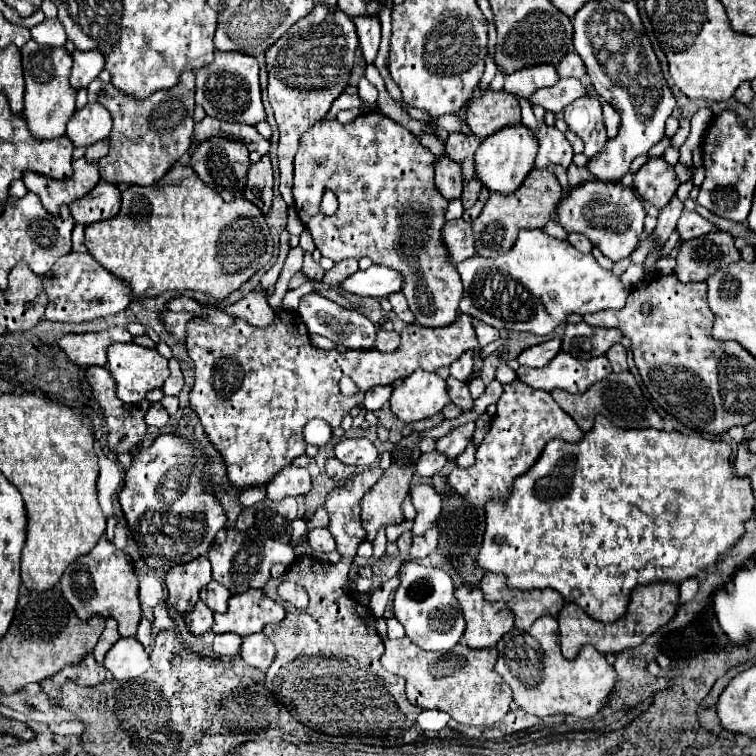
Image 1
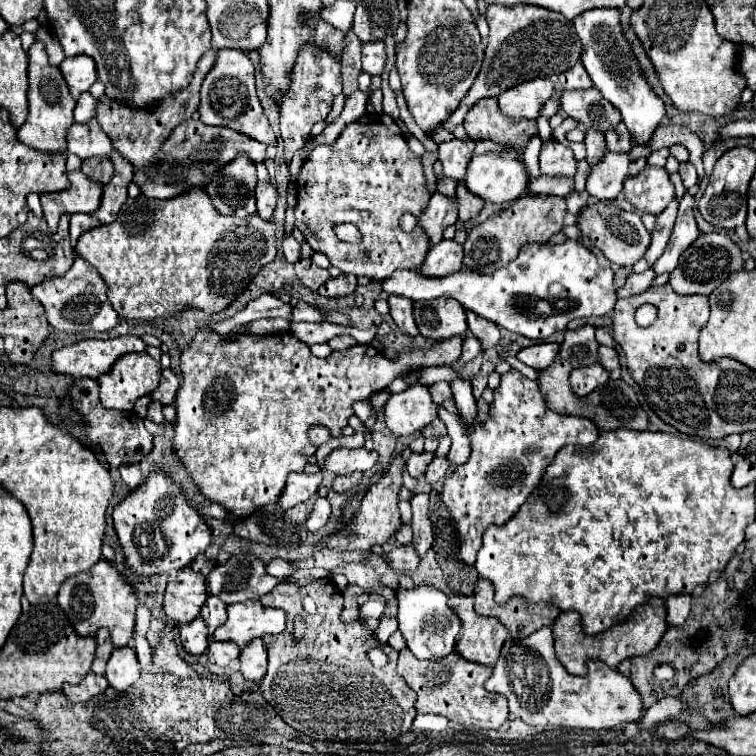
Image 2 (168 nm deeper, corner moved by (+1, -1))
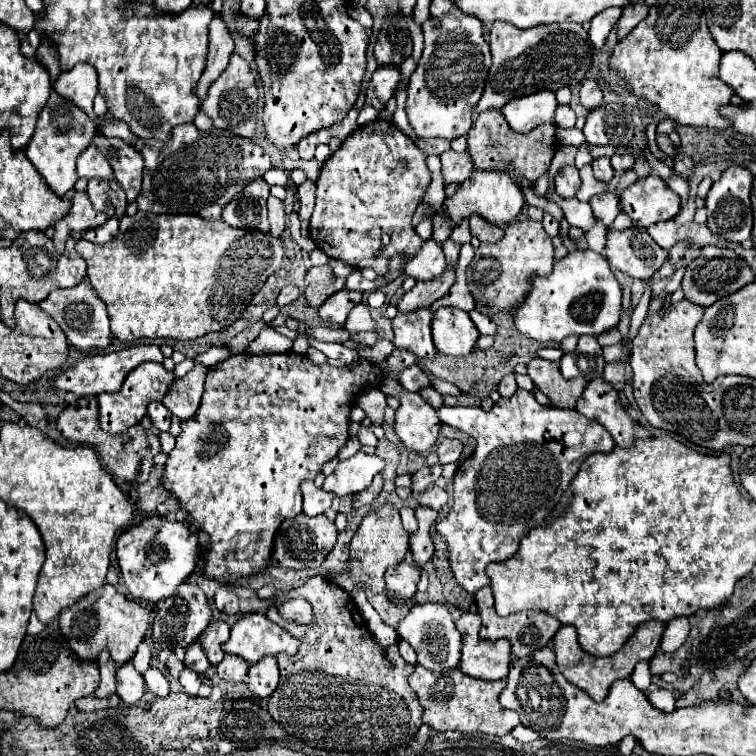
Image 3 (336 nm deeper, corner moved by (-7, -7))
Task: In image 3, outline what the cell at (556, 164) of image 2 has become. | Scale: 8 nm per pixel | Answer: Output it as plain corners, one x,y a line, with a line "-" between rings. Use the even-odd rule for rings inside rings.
572,164
560,168
560,172
554,176
554,184
556,184
556,192
558,192
562,198
574,198
576,190
580,188
578,168
572,166

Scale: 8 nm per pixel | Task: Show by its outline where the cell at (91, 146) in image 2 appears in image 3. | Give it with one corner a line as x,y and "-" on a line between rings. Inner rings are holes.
90,144
86,148
86,152
82,152
82,156
78,156
78,176
82,178
112,178
112,168
108,164
108,160
102,156
102,152
98,152
98,148
94,144

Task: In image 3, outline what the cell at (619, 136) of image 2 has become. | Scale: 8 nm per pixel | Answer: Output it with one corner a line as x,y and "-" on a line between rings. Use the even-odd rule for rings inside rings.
614,154
612,156
612,168
616,174
622,174
624,170
632,168
632,164
634,164
634,158
630,154

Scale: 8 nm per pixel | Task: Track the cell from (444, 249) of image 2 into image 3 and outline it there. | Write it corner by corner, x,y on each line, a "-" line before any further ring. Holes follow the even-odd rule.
446,266
446,270
442,272
442,276
438,276
438,280
426,280
426,282
416,280
416,286
410,292
406,292
402,300
398,302
398,310
410,312
420,306
430,306
432,302
442,298
450,290
452,284
454,284
452,266

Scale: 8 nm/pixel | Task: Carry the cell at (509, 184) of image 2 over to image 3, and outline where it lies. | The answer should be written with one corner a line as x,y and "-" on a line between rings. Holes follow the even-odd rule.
474,170
470,174
470,178
460,184
460,192
456,192
452,198
446,198
444,206
454,224
460,224
462,218
468,218
472,214
478,214
492,224
508,224
520,214
520,210
524,206
524,194
522,194
520,186
514,184
514,180
510,180
510,176
506,176
504,172

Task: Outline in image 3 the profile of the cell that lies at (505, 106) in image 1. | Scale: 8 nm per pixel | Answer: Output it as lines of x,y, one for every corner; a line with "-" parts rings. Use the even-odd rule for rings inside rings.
486,110
474,120
474,128
470,128
466,140
468,140
468,154
474,160
474,166
480,170
502,170
508,172
514,180
520,176
526,176
530,182
536,182
538,176
542,176
550,160
556,152
556,136
554,136
554,124
540,124
528,134
518,134
514,132
508,124
506,118
502,116
500,110

